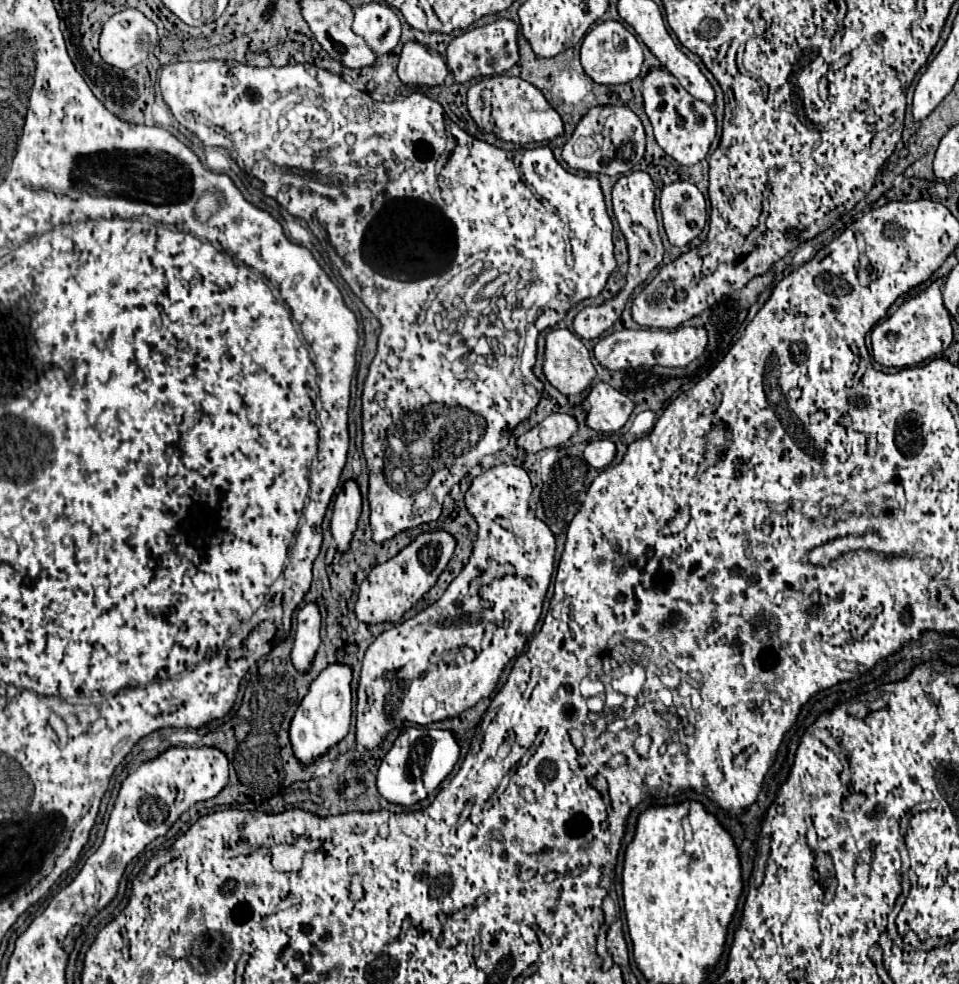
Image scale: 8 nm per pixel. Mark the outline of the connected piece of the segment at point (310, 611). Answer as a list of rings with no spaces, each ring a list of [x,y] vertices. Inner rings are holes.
[[[307,603],[297,613],[297,633],[291,651],[291,661],[299,671],[309,671],[315,651],[319,647],[321,615],[317,603]]]

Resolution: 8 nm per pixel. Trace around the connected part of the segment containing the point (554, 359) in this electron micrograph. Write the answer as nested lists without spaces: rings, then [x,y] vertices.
[[[551,329],[547,333],[547,339],[545,339],[545,359],[543,359],[543,373],[547,377],[547,381],[563,395],[567,397],[573,397],[573,395],[579,395],[581,391],[585,391],[593,379],[595,379],[595,367],[591,363],[591,357],[589,357],[589,351],[587,347],[581,343],[581,339],[571,333],[569,329]]]

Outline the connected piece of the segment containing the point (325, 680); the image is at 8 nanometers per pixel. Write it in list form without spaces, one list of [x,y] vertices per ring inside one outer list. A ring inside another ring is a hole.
[[[329,663],[309,687],[309,693],[299,703],[291,721],[289,737],[293,751],[301,763],[313,763],[333,743],[341,741],[349,731],[351,721],[351,667],[345,663]]]

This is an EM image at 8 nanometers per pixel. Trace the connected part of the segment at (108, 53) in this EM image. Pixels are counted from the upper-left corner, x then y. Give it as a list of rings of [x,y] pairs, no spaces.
[[[125,9],[121,13],[115,13],[101,31],[101,41],[99,41],[99,53],[105,63],[117,67],[117,69],[131,69],[139,65],[157,45],[157,27],[151,19],[147,19],[141,11],[137,9]]]

